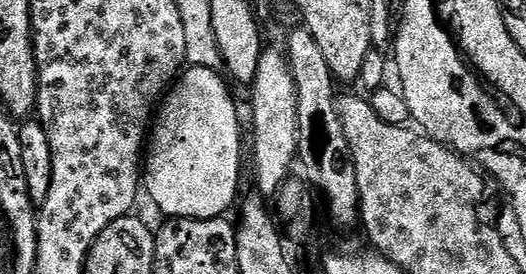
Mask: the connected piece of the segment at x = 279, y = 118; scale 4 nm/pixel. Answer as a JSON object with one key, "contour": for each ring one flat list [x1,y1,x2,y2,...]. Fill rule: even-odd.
{"contour":[[269,49,262,50,258,72,251,84,251,102,254,107,253,133,253,175,257,178,256,190,262,196,273,197,282,184,290,178,297,157,297,94,289,64,280,54]]}

